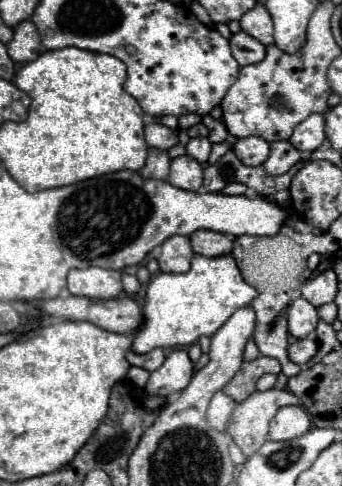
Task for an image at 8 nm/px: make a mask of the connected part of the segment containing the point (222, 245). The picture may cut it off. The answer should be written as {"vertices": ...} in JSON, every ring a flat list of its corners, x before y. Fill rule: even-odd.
{"vertices":[[197,230,189,236,193,252,201,254,201,256,207,256,207,258,231,254,234,239,231,235,213,232,213,230]]}

